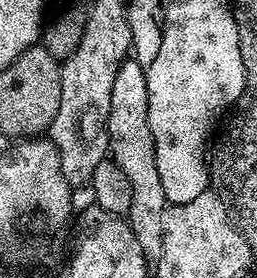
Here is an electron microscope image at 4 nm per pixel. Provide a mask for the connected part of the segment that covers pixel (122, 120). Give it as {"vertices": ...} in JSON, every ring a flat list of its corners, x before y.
{"vertices":[[123,61,117,68,110,97,107,128,109,158,121,172,125,172,132,188,132,203,125,220,131,225,133,236,137,236,141,252,147,259,157,260,161,256,163,225,169,203,165,196,165,187,161,185,161,176,157,172,153,132,149,128,149,88,145,88,145,72,137,61]]}

